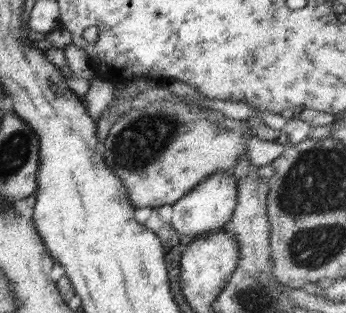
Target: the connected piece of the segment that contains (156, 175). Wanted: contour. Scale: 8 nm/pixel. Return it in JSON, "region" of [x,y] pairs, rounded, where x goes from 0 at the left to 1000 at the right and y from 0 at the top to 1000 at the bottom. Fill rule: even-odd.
{"region":[[[526,310],[509,323],[460,316],[431,326],[419,348],[382,345],[364,358],[338,393],[324,399],[292,482],[312,534],[364,594],[376,649],[390,665],[454,668],[480,652],[503,655],[607,559],[630,546],[653,553],[653,546],[676,543],[688,508],[714,486],[711,444],[723,431],[731,425],[711,383],[659,380],[647,374],[642,355],[618,355],[618,348],[578,342],[578,335],[543,335],[529,326]]]}

